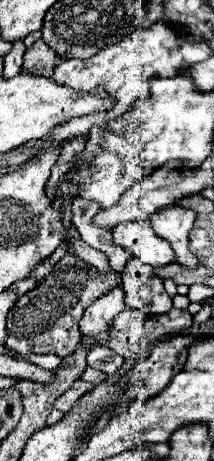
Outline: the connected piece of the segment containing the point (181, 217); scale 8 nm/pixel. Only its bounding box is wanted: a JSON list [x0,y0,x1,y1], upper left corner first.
[151,208,195,268]

